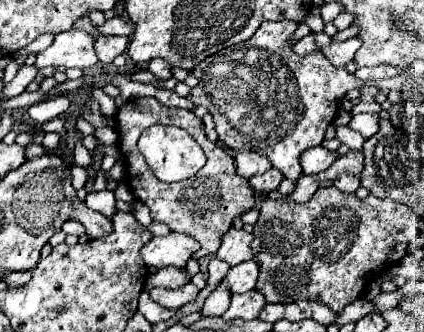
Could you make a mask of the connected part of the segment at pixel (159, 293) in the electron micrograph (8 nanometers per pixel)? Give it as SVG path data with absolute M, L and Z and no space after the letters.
M188 282L184 288L178 288L178 290L164 290L164 288L152 288L150 290L150 298L158 304L162 304L164 308L170 308L170 310L176 310L188 302L192 302L196 296L198 296L198 288Z

